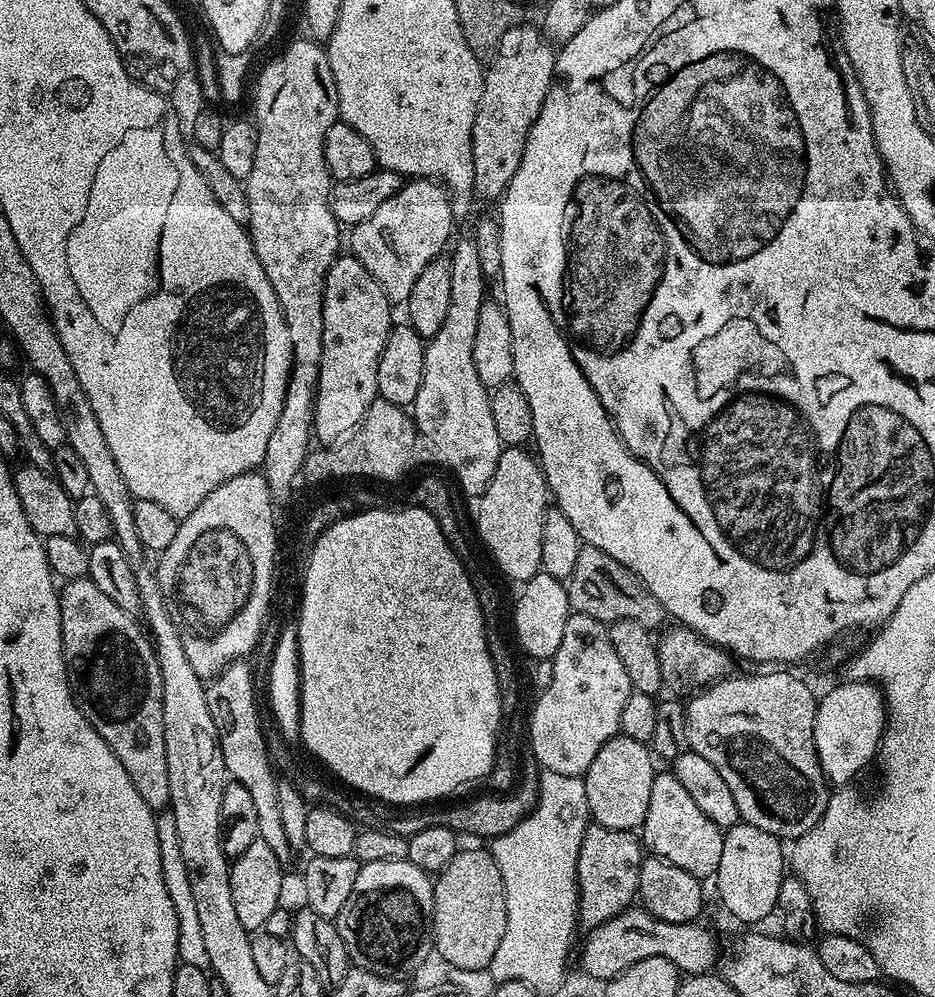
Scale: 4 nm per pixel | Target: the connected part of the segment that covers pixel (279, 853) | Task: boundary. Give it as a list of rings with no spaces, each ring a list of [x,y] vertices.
[[[247,659],[235,660],[220,671],[220,675],[205,687],[206,706],[210,706],[210,718],[214,718],[216,723],[222,758],[229,777],[235,783],[246,786],[246,790],[250,790],[250,798],[254,798],[254,807],[258,813],[259,839],[264,840],[266,846],[270,846],[276,857],[284,862],[294,851],[282,828],[278,804],[278,776],[268,756],[263,730],[259,728],[258,700],[255,690],[252,689],[252,668],[248,663]]]

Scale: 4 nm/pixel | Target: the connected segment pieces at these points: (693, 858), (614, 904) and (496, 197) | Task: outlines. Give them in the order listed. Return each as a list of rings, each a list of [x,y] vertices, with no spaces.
[[[671,770],[657,771],[654,782],[650,786],[650,806],[646,810],[646,818],[642,825],[642,844],[653,856],[660,856],[674,866],[682,866],[690,874],[701,878],[715,877],[718,862],[722,862],[722,846],[724,832],[702,810],[698,810],[698,802],[690,798],[686,786],[678,782]]]
[[[593,823],[582,838],[576,867],[578,889],[578,920],[585,929],[602,926],[608,919],[633,907],[640,887],[638,874],[642,859],[642,844],[632,832],[619,832]]]
[[[521,22],[506,30],[484,73],[482,98],[478,102],[478,114],[474,118],[472,131],[474,192],[479,199],[481,196],[484,200],[499,201],[508,189],[510,178],[514,178],[514,170],[518,170],[522,162],[522,150],[526,150],[526,138],[542,110],[544,99],[552,85],[552,77],[556,75],[556,52],[553,45],[537,25],[535,28],[528,23]]]

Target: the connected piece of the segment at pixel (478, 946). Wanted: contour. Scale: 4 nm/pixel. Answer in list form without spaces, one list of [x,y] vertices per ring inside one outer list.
[[[468,848],[457,851],[449,864],[435,877],[432,893],[434,906],[432,907],[432,939],[435,955],[440,955],[448,964],[453,964],[456,970],[487,969],[498,942],[506,929],[506,894],[504,893],[502,874],[494,862],[491,851],[480,848]]]

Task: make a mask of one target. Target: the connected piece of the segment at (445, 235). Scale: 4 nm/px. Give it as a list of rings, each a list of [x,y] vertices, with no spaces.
[[[412,178],[401,183],[398,194],[386,198],[366,222],[351,229],[350,252],[370,270],[374,282],[382,286],[389,301],[406,302],[410,290],[414,290],[414,282],[418,282],[418,274],[449,247],[453,239],[452,223],[452,202],[444,185],[431,178]]]

